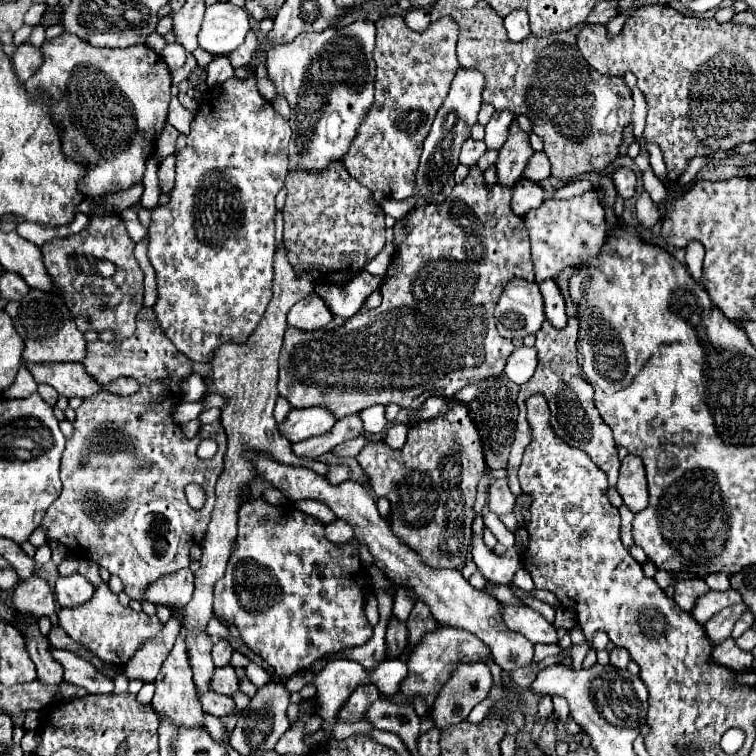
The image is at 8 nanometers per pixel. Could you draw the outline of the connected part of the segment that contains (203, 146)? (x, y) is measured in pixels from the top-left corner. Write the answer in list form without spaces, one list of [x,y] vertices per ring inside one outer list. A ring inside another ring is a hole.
[[[255,77],[239,81],[239,79],[229,79],[229,83],[223,83],[215,89],[209,89],[203,99],[201,107],[191,123],[191,133],[187,135],[187,147],[183,147],[175,157],[177,157],[177,181],[173,191],[169,193],[171,201],[163,207],[155,207],[151,213],[151,225],[149,225],[149,251],[147,257],[155,269],[157,275],[157,301],[153,305],[157,321],[163,329],[163,333],[171,339],[171,343],[187,355],[191,361],[199,363],[209,363],[215,355],[215,351],[223,343],[247,343],[259,321],[263,319],[265,307],[271,301],[271,285],[273,285],[273,255],[275,255],[275,195],[285,183],[285,175],[289,169],[289,155],[287,155],[287,143],[291,137],[291,127],[285,117],[281,117],[269,101],[265,101],[259,91]]]

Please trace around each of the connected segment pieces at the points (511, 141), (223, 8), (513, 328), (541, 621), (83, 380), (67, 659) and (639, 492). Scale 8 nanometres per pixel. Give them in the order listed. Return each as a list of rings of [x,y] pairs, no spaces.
[[[515,119],[511,123],[505,145],[499,149],[499,157],[495,163],[497,173],[499,173],[499,185],[513,187],[513,183],[521,177],[531,155],[533,155],[533,151],[531,151],[529,135],[519,127],[519,123]]]
[[[215,3],[205,9],[199,29],[199,47],[211,55],[229,55],[249,31],[249,15],[233,3]]]
[[[523,279],[509,281],[495,305],[495,321],[499,335],[505,339],[523,339],[537,333],[545,321],[537,283]]]
[[[503,603],[501,613],[503,613],[501,617],[505,617],[505,627],[521,633],[531,643],[557,643],[555,627],[547,623],[545,617],[535,609],[531,609],[529,605]]]
[[[23,363],[33,375],[35,383],[51,385],[59,395],[87,397],[101,387],[85,375],[81,363]]]
[[[49,647],[51,657],[63,665],[65,681],[85,687],[89,693],[113,693],[113,681],[95,669],[87,659],[77,657],[67,649]]]
[[[627,455],[621,461],[617,489],[619,489],[623,503],[627,505],[629,511],[637,513],[637,511],[643,511],[647,507],[649,493],[647,493],[645,467],[643,467],[643,461],[637,455]]]

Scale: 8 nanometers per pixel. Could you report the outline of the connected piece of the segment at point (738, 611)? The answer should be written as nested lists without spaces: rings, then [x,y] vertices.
[[[741,601],[741,603],[737,603],[737,605],[727,607],[725,611],[719,611],[719,615],[715,615],[711,621],[707,621],[707,623],[703,625],[703,629],[705,629],[705,635],[711,637],[709,641],[711,641],[713,645],[719,645],[719,643],[723,643],[725,639],[729,639],[729,637],[731,637],[731,631],[733,631],[733,625],[735,625],[737,617],[743,615],[743,611],[749,611],[749,607]]]

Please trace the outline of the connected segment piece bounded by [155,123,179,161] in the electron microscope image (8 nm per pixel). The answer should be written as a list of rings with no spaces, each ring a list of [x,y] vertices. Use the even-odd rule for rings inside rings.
[[[167,123],[165,129],[163,129],[163,133],[159,135],[159,139],[157,139],[157,147],[155,147],[159,161],[163,161],[167,155],[175,153],[175,141],[177,141],[177,137],[179,137],[179,131],[177,131],[173,125]]]

